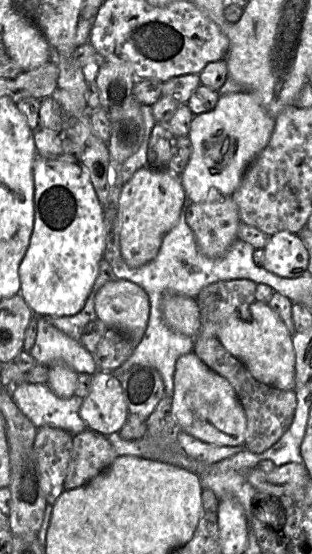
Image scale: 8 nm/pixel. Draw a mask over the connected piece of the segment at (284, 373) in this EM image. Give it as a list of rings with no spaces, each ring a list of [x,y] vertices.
[[[256,300],[229,317],[217,338],[258,381],[281,390],[294,390],[296,356],[292,335],[269,303]]]

